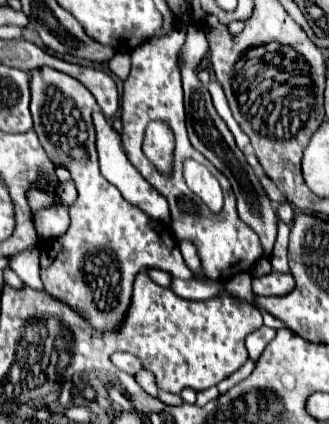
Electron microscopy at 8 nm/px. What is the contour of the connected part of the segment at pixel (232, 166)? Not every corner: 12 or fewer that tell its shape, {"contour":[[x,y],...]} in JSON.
{"contour":[[205,31],[181,51],[187,133],[233,185],[239,217],[269,257],[277,215],[197,79]]}

